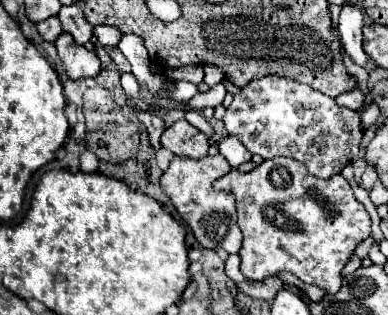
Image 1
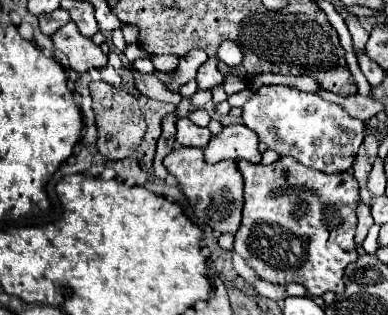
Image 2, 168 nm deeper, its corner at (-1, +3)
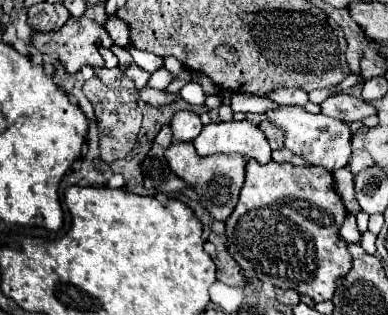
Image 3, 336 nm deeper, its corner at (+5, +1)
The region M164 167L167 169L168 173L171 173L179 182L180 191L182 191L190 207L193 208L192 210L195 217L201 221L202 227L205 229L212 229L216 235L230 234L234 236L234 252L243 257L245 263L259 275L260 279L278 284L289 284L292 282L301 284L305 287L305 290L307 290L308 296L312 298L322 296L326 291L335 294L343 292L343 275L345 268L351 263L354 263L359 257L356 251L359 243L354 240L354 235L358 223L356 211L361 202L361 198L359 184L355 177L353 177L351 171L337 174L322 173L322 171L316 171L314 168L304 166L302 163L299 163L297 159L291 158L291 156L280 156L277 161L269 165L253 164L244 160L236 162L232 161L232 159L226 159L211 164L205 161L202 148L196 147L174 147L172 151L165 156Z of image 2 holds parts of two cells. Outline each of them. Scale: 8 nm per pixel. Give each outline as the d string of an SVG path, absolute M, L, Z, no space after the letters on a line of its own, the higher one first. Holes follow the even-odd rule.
M174 147L165 156L164 167L179 182L180 191L203 228L212 229L216 235L234 236L239 231L244 205L244 181L236 161L226 159L211 164L205 161L202 148Z
M280 156L277 161L269 165L253 164L247 161L236 162L241 176L244 181L244 205L242 207L242 222L239 231L234 235L234 252L238 253L245 263L259 275L260 279L264 281L270 281L271 283L289 284L295 282L303 285L307 290L308 296L317 297L322 296L326 291L340 294L344 290L343 275L345 268L359 257L356 248L359 243L354 240L354 235L357 228L358 217L356 211L358 205L361 202L359 184L351 171L326 174L322 171L316 171L314 168L304 166L299 163L297 159L291 158L291 156Z

